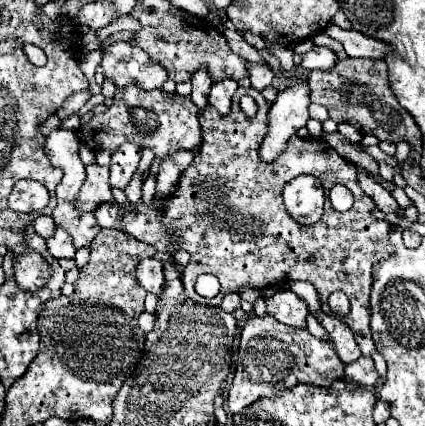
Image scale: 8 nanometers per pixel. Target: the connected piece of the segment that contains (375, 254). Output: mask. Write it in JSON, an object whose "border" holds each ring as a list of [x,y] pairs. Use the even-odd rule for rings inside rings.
{"border":[[[239,87],[235,97],[233,97],[233,105],[231,105],[231,113],[227,115],[219,115],[215,113],[215,109],[211,105],[207,105],[207,109],[199,111],[199,123],[203,129],[203,145],[199,147],[193,163],[183,171],[183,181],[179,181],[179,189],[174,189],[170,198],[162,206],[155,202],[143,203],[127,203],[127,205],[119,205],[117,201],[107,201],[103,205],[99,205],[99,209],[95,209],[95,219],[101,227],[113,227],[119,231],[125,231],[129,235],[135,235],[137,239],[151,243],[157,251],[169,253],[171,249],[167,249],[167,245],[171,245],[171,241],[167,241],[167,225],[171,225],[171,229],[179,229],[179,233],[183,233],[183,241],[179,241],[179,247],[185,249],[191,255],[190,262],[182,273],[183,287],[189,299],[193,299],[195,303],[202,303],[211,306],[220,306],[223,295],[227,293],[239,293],[241,287],[249,285],[255,289],[267,289],[279,283],[289,283],[293,281],[309,281],[321,301],[321,309],[325,315],[333,315],[329,311],[327,305],[327,297],[333,291],[343,291],[349,301],[351,301],[351,311],[349,315],[341,317],[343,321],[347,321],[349,329],[355,335],[357,345],[361,347],[361,353],[365,357],[369,357],[375,351],[375,343],[371,339],[369,309],[370,293],[371,293],[371,269],[377,261],[391,257],[391,253],[395,249],[391,249],[391,241],[389,241],[389,231],[393,229],[391,223],[383,221],[383,219],[375,219],[371,215],[371,211],[375,209],[375,203],[369,195],[363,193],[363,189],[357,185],[357,175],[355,175],[355,167],[351,163],[347,163],[325,139],[301,139],[297,135],[291,137],[291,141],[287,141],[287,149],[283,149],[283,153],[279,157],[275,157],[275,161],[263,161],[259,157],[259,149],[261,143],[267,134],[267,111],[269,111],[271,103],[253,87],[243,89]],[[241,95],[251,95],[257,103],[257,115],[255,117],[247,117],[241,107],[239,107],[239,97]],[[303,173],[315,173],[315,175],[331,175],[331,187],[337,183],[347,181],[347,189],[353,193],[355,203],[347,213],[339,213],[333,209],[331,201],[325,201],[325,213],[321,215],[321,219],[313,225],[301,225],[297,223],[285,209],[283,205],[283,187],[287,181],[291,181],[297,175]],[[209,273],[215,275],[221,281],[221,293],[219,297],[207,299],[199,297],[193,289],[195,279],[199,275]]]}

